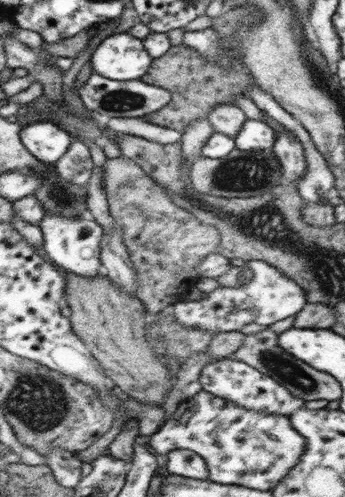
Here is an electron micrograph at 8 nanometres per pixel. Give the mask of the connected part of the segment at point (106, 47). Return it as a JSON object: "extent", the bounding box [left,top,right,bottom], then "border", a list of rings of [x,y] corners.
{"extent":[88,32,153,81],"border":[[[121,32],[112,33],[102,40],[88,61],[92,64],[92,71],[102,77],[116,81],[134,81],[134,79],[140,80],[144,73],[150,69],[153,57],[148,54],[143,40],[128,34],[128,32]]]}

